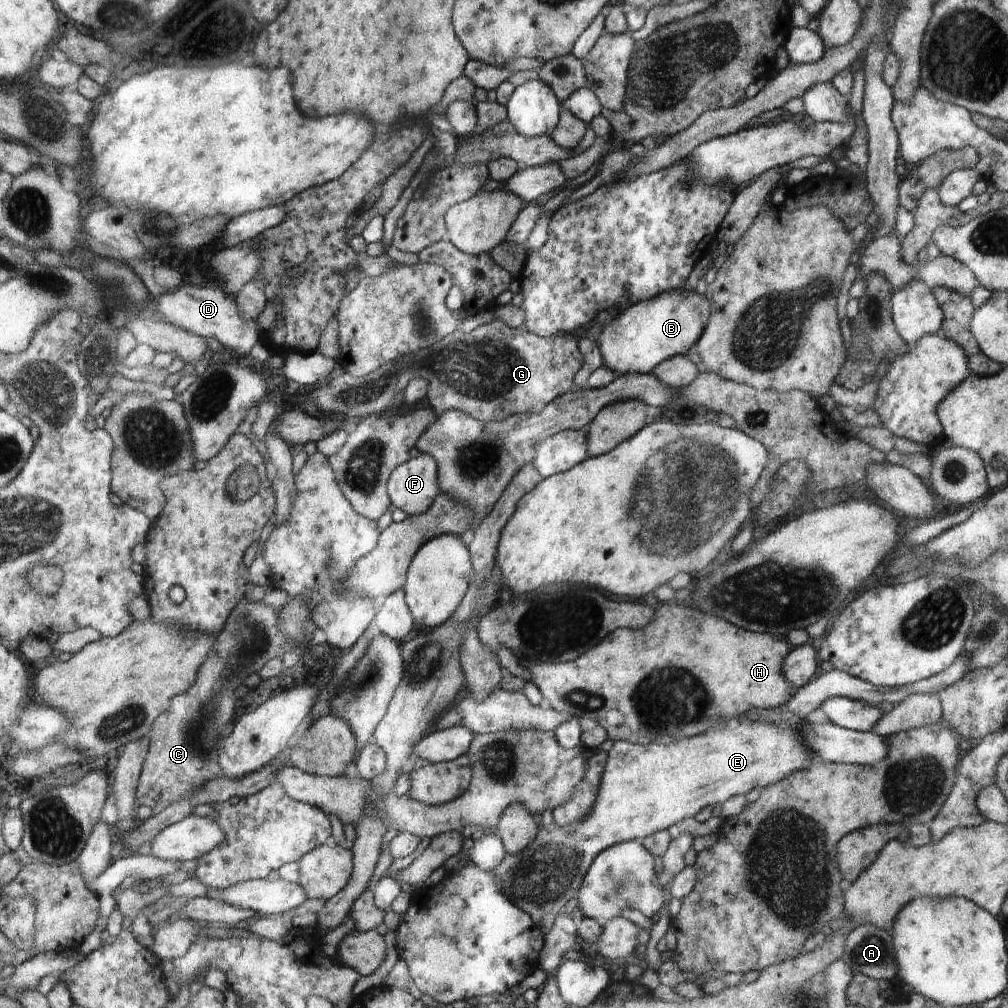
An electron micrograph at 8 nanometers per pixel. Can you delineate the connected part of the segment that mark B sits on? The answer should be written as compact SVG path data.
M695 290L665 292L647 301L636 302L604 322L597 334L603 365L618 375L652 373L670 357L686 355L705 330L711 313L710 302Z

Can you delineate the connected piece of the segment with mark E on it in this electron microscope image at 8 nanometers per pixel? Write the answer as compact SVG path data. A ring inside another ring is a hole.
M764 721L734 722L726 728L716 728L692 738L682 738L680 742L674 742L670 746L664 746L662 742L630 744L630 741L618 739L607 754L608 760L601 778L598 798L588 816L563 827L553 822L549 827L538 828L534 842L526 850L515 859L505 853L502 862L492 871L502 894L534 918L534 922L540 924L543 931L548 932L556 924L556 918L562 914L564 905L576 897L589 866L604 849L624 841L642 842L653 833L668 829L684 818L695 816L705 806L719 807L734 795L746 795L757 786L764 789L788 777L792 772L804 770L815 756L801 736L799 724L779 727L776 723Z

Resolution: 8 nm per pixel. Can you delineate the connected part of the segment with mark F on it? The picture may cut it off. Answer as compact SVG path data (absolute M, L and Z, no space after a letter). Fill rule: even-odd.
M421 453L416 458L410 458L404 464L393 470L388 480L388 495L393 499L395 508L404 510L408 516L421 515L439 496L438 492L439 466L433 455Z

